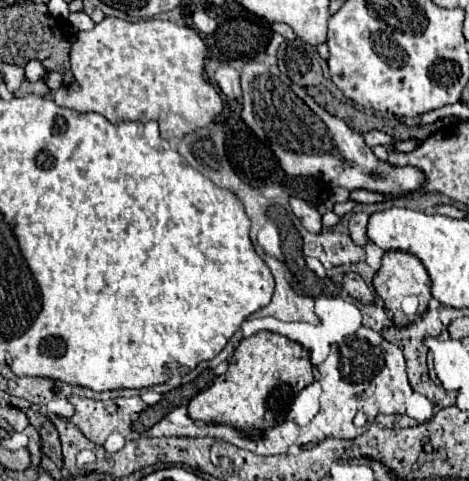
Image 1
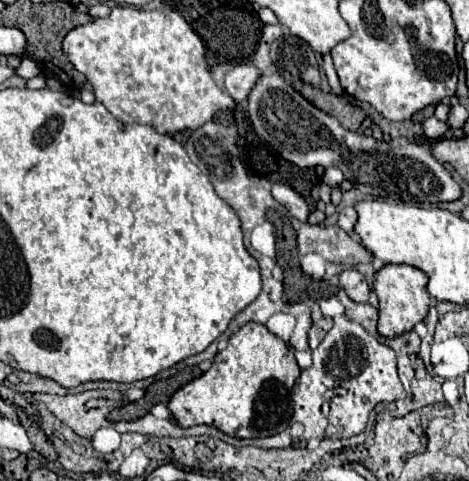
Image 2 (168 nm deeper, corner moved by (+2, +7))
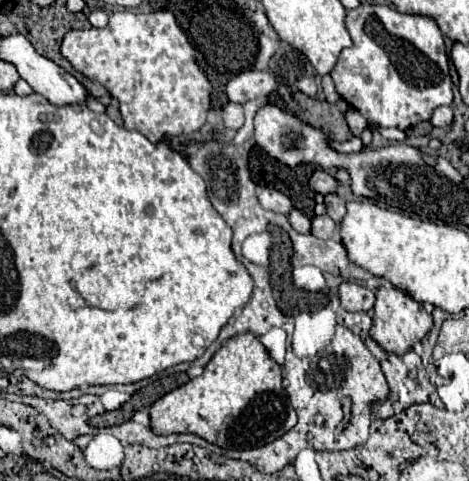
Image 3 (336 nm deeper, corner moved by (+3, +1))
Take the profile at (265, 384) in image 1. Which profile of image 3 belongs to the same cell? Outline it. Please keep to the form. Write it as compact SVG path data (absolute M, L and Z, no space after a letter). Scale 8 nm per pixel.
M252 332L232 336L206 364L202 376L158 398L150 408L150 418L154 434L190 432L226 450L270 444L298 422L282 388L282 366L270 358Z

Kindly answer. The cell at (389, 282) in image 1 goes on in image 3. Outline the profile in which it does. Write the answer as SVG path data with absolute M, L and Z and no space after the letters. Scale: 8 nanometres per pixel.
M390 286L390 288L378 288L376 290L376 304L374 304L374 324L370 330L370 336L392 354L404 354L410 350L416 342L420 342L428 330L432 328L432 316L424 310L420 302L416 302L410 294L404 290Z

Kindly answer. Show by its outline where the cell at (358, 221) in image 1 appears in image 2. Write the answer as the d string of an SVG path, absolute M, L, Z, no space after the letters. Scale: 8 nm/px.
M341 208L339 210L339 220L337 220L337 224L345 230L345 232L353 232L353 226L355 226L355 220L357 220L357 216L355 216L355 208Z

